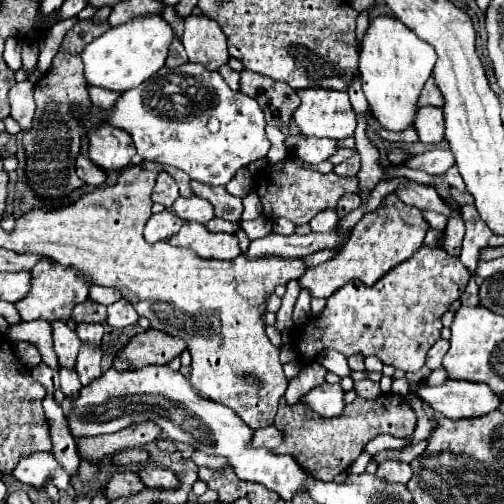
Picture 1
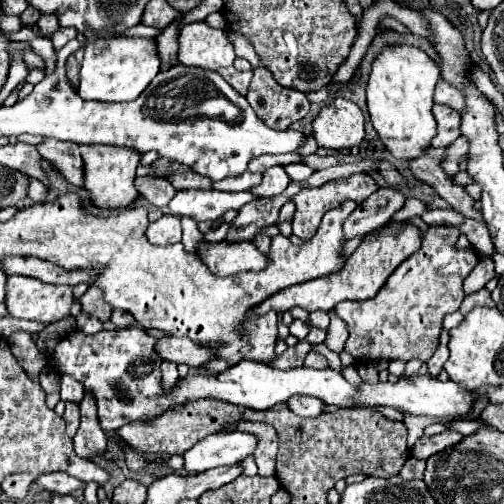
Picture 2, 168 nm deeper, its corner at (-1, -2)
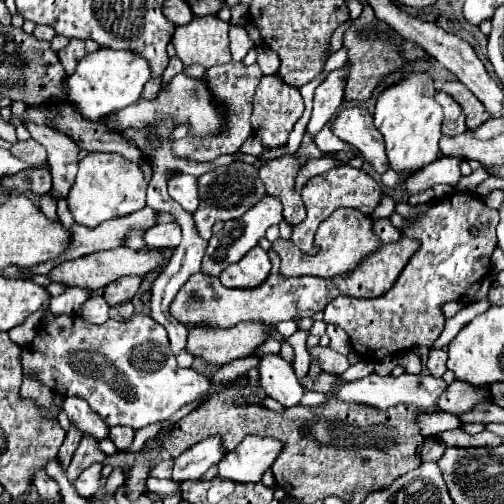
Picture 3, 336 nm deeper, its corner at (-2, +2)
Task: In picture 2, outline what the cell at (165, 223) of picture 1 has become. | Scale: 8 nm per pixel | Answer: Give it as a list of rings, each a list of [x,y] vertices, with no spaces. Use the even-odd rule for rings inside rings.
[[[164,214],[160,220],[152,222],[146,230],[146,236],[152,244],[156,246],[166,246],[166,244],[176,244],[182,240],[182,228],[180,228],[180,218],[172,214]]]

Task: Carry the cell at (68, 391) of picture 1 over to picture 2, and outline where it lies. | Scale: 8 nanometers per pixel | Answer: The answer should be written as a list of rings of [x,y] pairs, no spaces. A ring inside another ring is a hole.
[[[72,402],[66,404],[64,420],[66,420],[66,432],[72,438],[76,434],[76,430],[78,430],[78,424],[80,424],[80,408],[78,408],[78,404],[72,404]]]

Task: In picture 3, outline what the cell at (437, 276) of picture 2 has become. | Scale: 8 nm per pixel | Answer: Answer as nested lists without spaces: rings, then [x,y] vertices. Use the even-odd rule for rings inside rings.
[[[455,192],[433,202],[423,216],[417,216],[411,226],[401,230],[403,236],[419,240],[421,248],[409,260],[395,286],[385,296],[373,300],[339,296],[327,304],[323,320],[327,324],[341,326],[347,332],[353,350],[365,362],[377,362],[385,356],[393,356],[395,352],[421,344],[431,348],[445,324],[441,304],[461,300],[475,282],[489,276],[497,222],[499,212],[491,210],[473,192]],[[473,228],[477,230],[475,234],[471,232]]]

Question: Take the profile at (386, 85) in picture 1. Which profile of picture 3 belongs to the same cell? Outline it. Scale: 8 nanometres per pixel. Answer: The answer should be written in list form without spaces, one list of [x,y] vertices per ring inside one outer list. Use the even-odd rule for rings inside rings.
[[[409,74],[403,82],[387,88],[377,98],[373,116],[377,130],[385,138],[389,166],[395,172],[405,172],[407,178],[439,158],[443,110],[433,96],[435,96],[435,86],[429,74]]]

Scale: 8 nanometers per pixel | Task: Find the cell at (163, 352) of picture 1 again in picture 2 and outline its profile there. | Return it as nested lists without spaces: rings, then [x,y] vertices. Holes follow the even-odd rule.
[[[166,334],[156,340],[156,346],[158,346],[158,356],[162,360],[170,360],[176,364],[186,364],[186,366],[198,368],[204,362],[212,360],[210,350],[198,346],[190,338],[178,338],[178,336]]]

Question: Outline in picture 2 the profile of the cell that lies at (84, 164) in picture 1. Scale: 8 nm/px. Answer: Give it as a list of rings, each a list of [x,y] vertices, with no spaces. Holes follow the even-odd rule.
[[[46,138],[42,144],[36,146],[36,150],[44,160],[52,162],[70,184],[82,186],[84,170],[82,170],[82,156],[80,156],[78,144]]]

